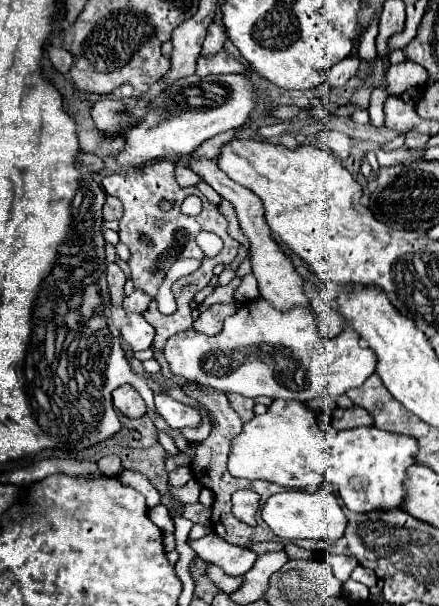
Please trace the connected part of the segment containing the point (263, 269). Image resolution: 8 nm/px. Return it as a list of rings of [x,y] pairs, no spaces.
[[[178,156],[178,160],[186,162],[186,166],[190,170],[194,170],[198,176],[202,176],[202,180],[206,184],[210,184],[222,198],[226,198],[228,202],[232,202],[232,206],[236,208],[236,214],[238,214],[238,220],[240,220],[240,228],[242,232],[248,236],[250,240],[250,246],[252,246],[252,272],[258,280],[258,288],[260,288],[260,296],[264,296],[266,300],[270,300],[276,308],[280,310],[286,310],[294,304],[306,304],[308,298],[304,296],[302,292],[302,280],[298,278],[292,262],[284,256],[284,252],[280,250],[280,246],[272,240],[270,236],[270,228],[264,220],[264,208],[262,208],[262,202],[260,198],[250,192],[248,188],[240,186],[238,182],[230,180],[218,166],[214,160],[210,158],[192,158],[192,156]]]

